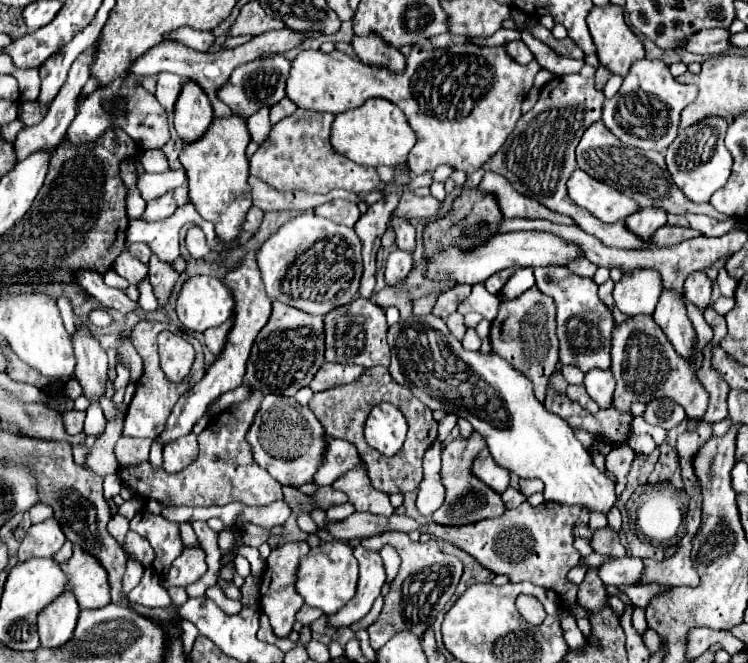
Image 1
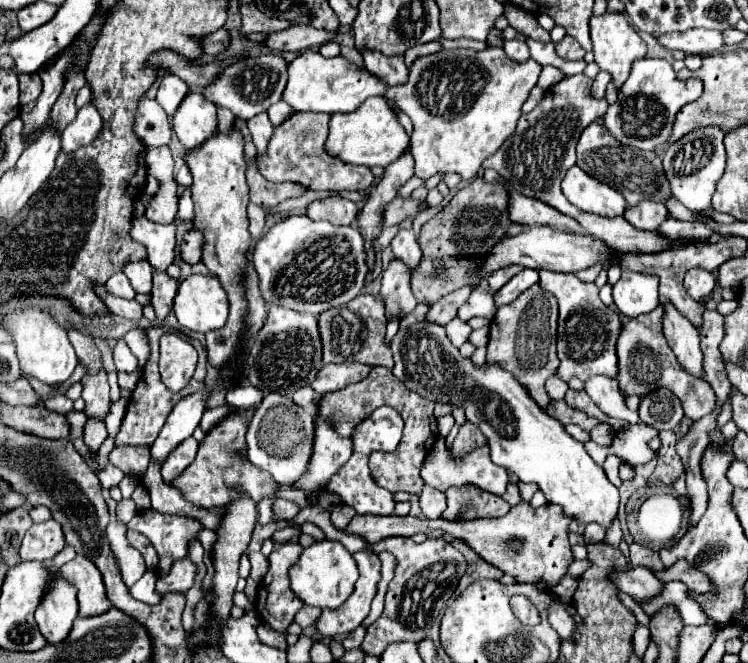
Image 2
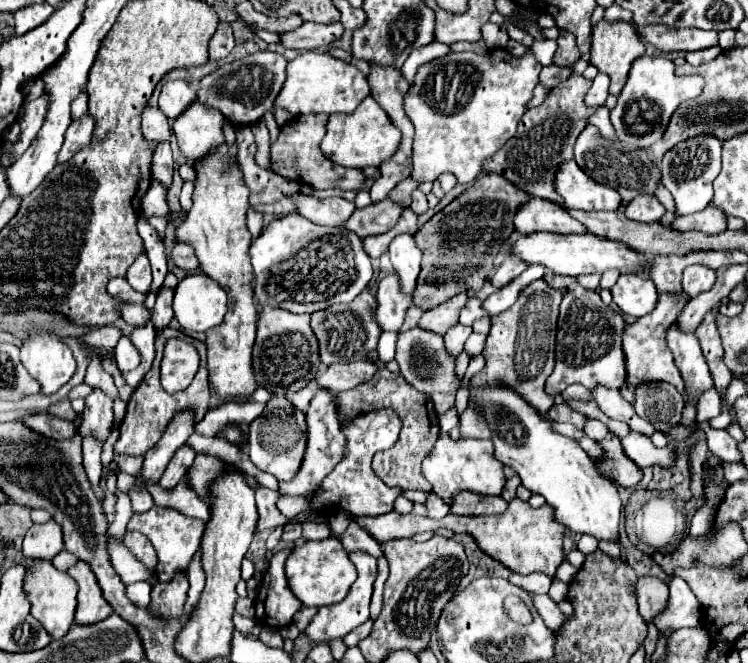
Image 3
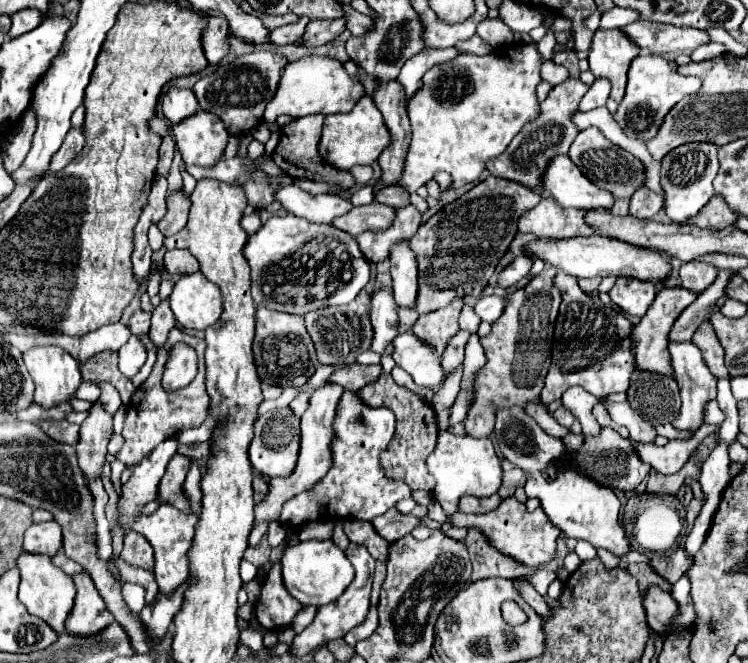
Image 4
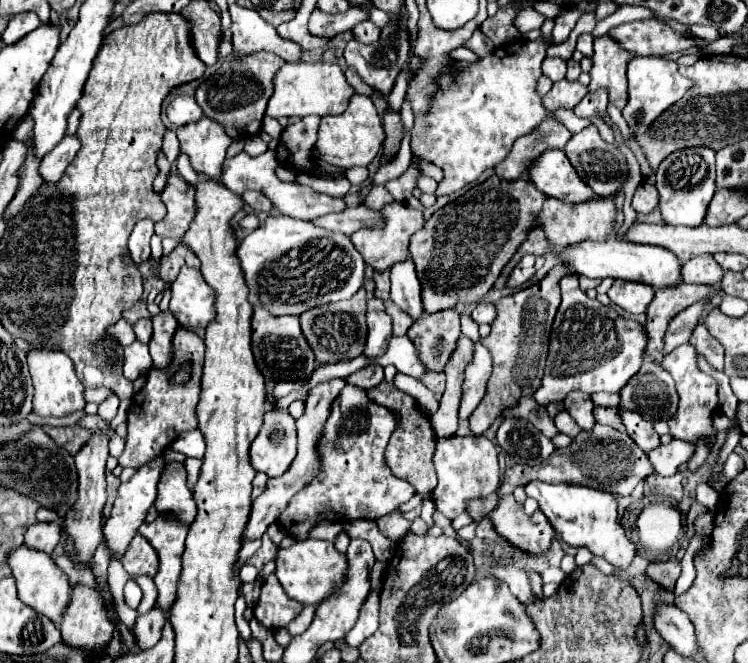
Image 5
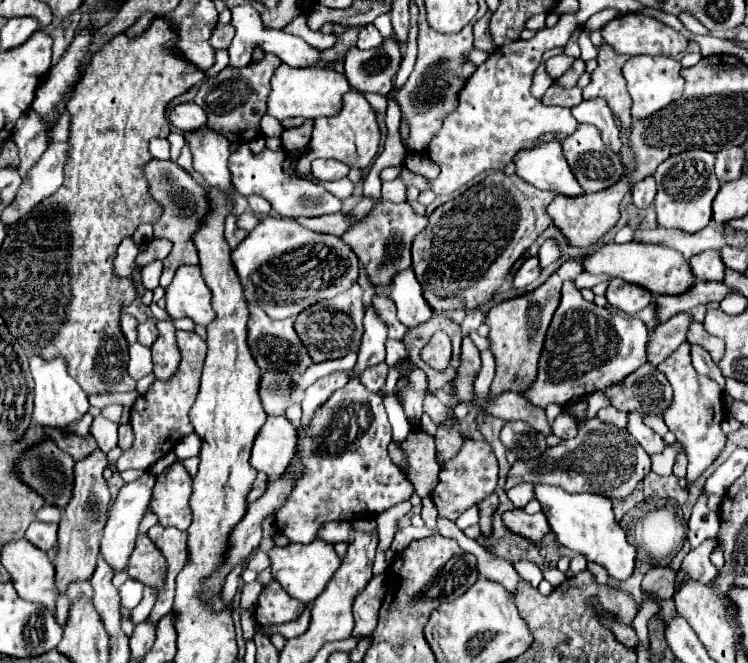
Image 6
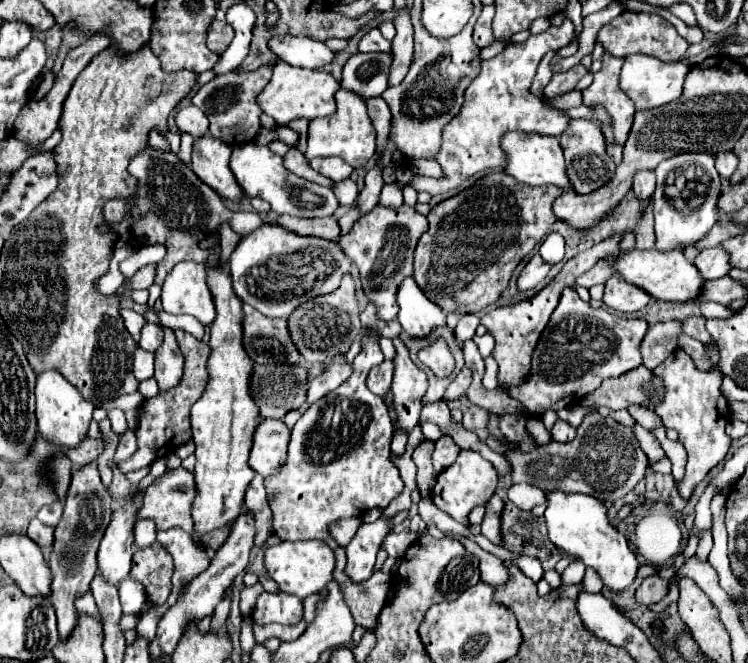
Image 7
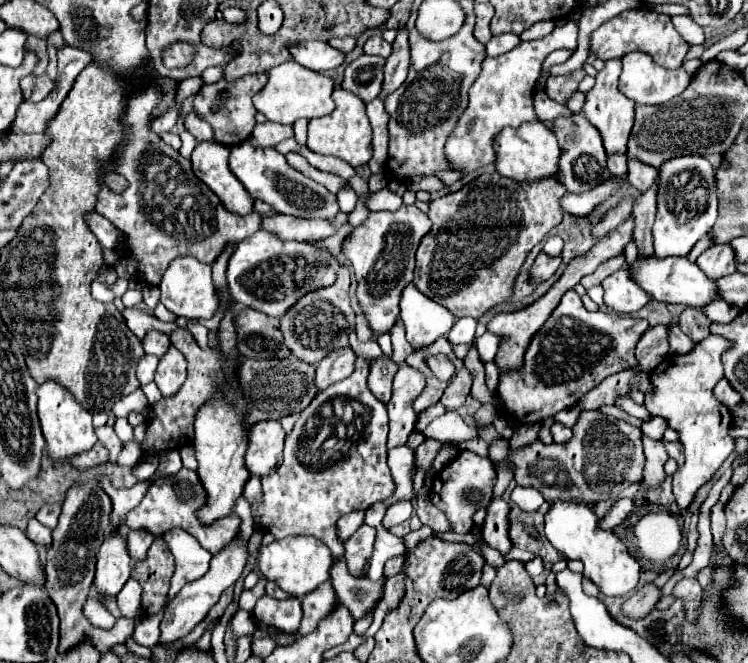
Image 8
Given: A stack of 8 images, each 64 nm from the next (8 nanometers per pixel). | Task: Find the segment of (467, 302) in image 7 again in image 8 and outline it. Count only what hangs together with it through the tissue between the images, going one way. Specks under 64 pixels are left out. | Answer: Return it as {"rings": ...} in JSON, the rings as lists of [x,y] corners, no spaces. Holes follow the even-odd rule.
{"rings":[[[498,172],[482,174],[472,184],[466,184],[454,194],[440,196],[430,202],[428,218],[432,220],[432,230],[422,238],[416,250],[416,270],[414,286],[426,294],[430,300],[436,300],[448,308],[456,318],[472,316],[480,318],[488,308],[502,304],[510,298],[514,278],[518,276],[520,266],[524,264],[528,252],[556,228],[562,220],[560,198],[566,194],[564,184],[554,178],[538,182],[514,182]]]}

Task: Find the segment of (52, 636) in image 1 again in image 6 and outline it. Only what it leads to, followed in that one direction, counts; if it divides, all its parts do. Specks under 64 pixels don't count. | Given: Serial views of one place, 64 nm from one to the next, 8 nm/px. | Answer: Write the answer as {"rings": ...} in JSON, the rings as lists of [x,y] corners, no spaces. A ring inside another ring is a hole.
{"rings":[[[26,538],[16,540],[16,542],[8,542],[2,548],[2,564],[10,572],[14,588],[16,588],[16,592],[18,592],[20,598],[24,598],[28,602],[42,604],[44,608],[48,608],[54,614],[56,596],[58,596],[56,586],[54,586],[54,582],[56,582],[56,570],[54,570],[54,564],[48,560],[48,556],[46,556],[44,550],[36,548]]]}

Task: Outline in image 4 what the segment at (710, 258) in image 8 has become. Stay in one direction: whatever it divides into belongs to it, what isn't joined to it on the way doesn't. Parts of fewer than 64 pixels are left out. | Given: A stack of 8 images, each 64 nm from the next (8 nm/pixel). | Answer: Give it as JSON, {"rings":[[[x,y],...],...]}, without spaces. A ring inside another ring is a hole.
{"rings":[[[692,260],[692,262],[686,262],[682,268],[680,268],[680,280],[682,280],[682,288],[690,290],[690,292],[704,292],[718,276],[718,270],[710,264],[704,264],[704,262],[698,262],[698,260]]]}

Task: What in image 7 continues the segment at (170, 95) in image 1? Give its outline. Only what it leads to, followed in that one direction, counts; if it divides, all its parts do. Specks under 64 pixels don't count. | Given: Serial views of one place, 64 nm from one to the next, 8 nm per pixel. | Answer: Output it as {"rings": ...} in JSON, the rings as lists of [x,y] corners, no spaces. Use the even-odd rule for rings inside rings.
{"rings":[[[190,104],[176,112],[176,126],[180,132],[186,132],[190,136],[204,136],[208,132],[208,118],[204,112],[200,112],[200,108]]]}

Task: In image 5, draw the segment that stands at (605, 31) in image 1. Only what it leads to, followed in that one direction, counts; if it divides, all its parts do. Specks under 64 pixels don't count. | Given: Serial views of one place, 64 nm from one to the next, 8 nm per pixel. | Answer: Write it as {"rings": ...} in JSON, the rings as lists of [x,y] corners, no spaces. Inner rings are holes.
{"rings":[[[604,34],[594,40],[594,54],[592,54],[592,82],[588,90],[608,88],[610,102],[618,108],[624,108],[628,102],[626,94],[626,64],[634,58],[632,52],[624,52],[612,40],[612,36]]]}

